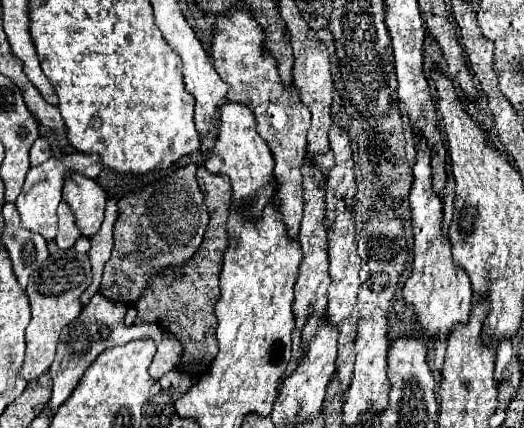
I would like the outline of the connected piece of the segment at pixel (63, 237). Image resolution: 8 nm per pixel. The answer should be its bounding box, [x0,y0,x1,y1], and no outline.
[55,201,81,251]

